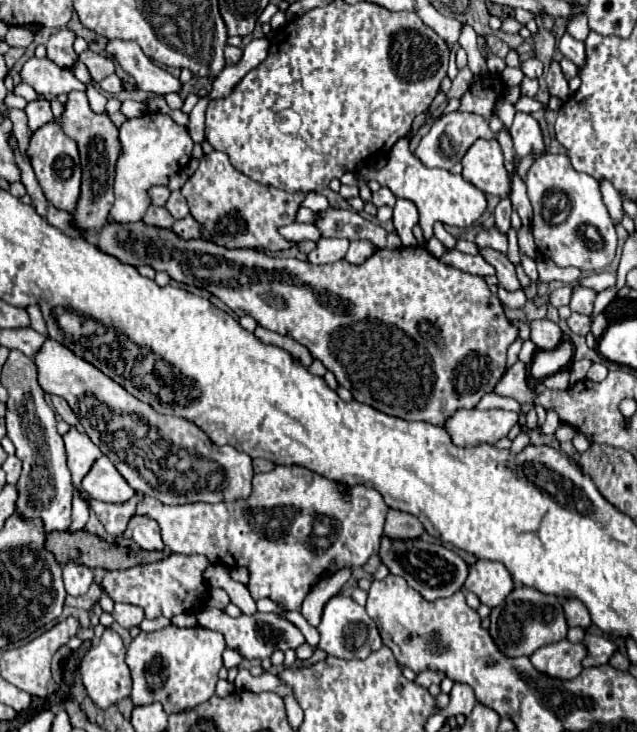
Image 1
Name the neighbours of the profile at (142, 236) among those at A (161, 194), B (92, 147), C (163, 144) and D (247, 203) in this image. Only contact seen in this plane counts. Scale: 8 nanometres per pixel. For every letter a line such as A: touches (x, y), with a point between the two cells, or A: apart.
A: apart
B: touches (102, 227)
C: touches (125, 222)
D: touches (230, 248)

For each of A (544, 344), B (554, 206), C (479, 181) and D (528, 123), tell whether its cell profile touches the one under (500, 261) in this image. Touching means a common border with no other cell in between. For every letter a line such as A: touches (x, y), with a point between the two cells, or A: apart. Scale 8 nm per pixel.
A: apart
B: apart
C: apart
D: apart

